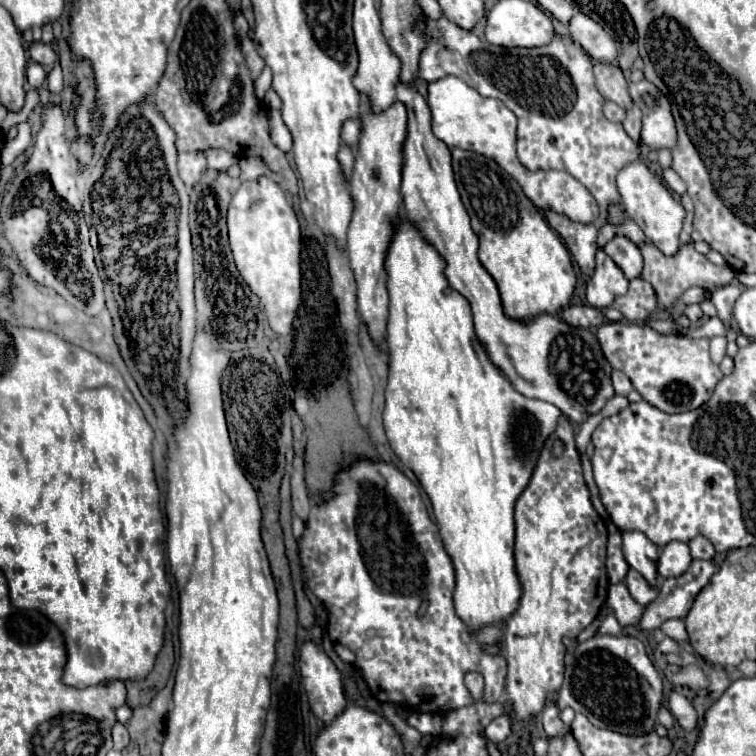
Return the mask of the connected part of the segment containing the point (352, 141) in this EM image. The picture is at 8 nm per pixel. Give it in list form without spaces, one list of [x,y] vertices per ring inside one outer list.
[[[357,119],[345,121],[345,123],[343,123],[343,133],[341,133],[341,135],[343,135],[343,141],[345,141],[347,145],[355,147],[357,141],[359,141],[359,131],[361,131],[361,125],[359,125]]]

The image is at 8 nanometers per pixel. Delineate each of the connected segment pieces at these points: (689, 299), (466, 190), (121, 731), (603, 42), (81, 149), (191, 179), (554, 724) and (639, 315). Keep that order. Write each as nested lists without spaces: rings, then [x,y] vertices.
[[[691,287],[679,297],[679,303],[685,303],[685,305],[689,305],[689,303],[701,303],[703,299],[707,299],[709,297],[709,293],[705,291],[705,289],[701,289],[701,287]]]
[[[453,149],[451,155],[453,155],[457,189],[471,217],[471,227],[479,237],[479,261],[495,279],[505,313],[511,319],[527,319],[541,313],[557,313],[559,309],[567,307],[577,279],[575,279],[569,251],[559,239],[559,233],[545,223],[543,213],[539,213],[539,209],[533,207],[533,203],[523,195],[517,181],[509,173],[505,173],[493,159],[463,149]]]
[[[115,723],[113,725],[113,749],[115,751],[121,751],[121,749],[125,749],[127,747],[127,743],[129,743],[129,733],[127,733],[127,729],[125,729],[125,725],[123,723]]]
[[[583,13],[573,15],[573,19],[569,21],[569,33],[591,55],[591,59],[601,63],[613,63],[617,59],[613,39],[591,17]]]
[[[79,139],[79,141],[71,143],[71,153],[73,153],[73,157],[77,159],[77,163],[79,163],[81,167],[83,167],[83,165],[87,165],[87,163],[91,163],[93,149],[91,149],[91,145],[87,145],[83,139]]]
[[[187,151],[187,153],[179,153],[179,161],[177,161],[177,169],[179,169],[179,177],[183,179],[185,187],[193,187],[195,181],[199,181],[203,169],[207,167],[207,161],[203,157],[201,151]]]
[[[549,701],[541,713],[541,721],[543,721],[543,729],[549,737],[555,737],[555,735],[561,735],[567,731],[567,727],[563,725],[563,721],[559,719],[559,709],[557,709],[557,703]]]
[[[641,277],[629,283],[629,291],[617,297],[617,309],[623,313],[625,319],[643,323],[655,309],[657,309],[657,293],[649,281]]]

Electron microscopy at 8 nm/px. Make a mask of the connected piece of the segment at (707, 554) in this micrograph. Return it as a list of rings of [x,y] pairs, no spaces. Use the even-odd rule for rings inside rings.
[[[697,535],[697,537],[693,537],[689,543],[689,549],[691,549],[691,555],[695,557],[695,559],[713,559],[715,557],[715,547],[711,545],[711,541],[709,539],[705,539],[703,535]]]

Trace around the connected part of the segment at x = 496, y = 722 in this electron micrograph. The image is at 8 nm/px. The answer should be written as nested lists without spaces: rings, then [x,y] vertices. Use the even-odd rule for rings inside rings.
[[[503,713],[503,715],[499,715],[497,719],[493,719],[493,721],[487,725],[485,735],[487,735],[487,739],[493,741],[493,743],[505,743],[507,737],[513,733],[511,727],[513,727],[511,715],[509,715],[509,713]]]

